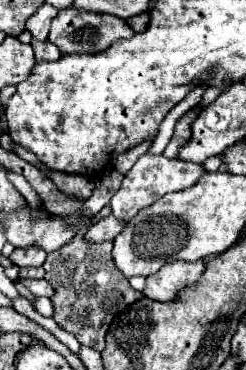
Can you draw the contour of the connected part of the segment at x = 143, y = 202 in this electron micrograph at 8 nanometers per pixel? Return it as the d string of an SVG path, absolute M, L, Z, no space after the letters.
M145 152L135 166L125 174L121 188L117 190L117 194L111 198L113 202L113 216L117 216L117 220L121 222L129 222L141 208L151 206L155 200L159 200L161 196L169 194L169 192L177 192L177 190L187 190L191 186L195 186L199 182L199 178L205 174L204 166L190 161L174 160L165 158L162 154L155 155L151 152Z

